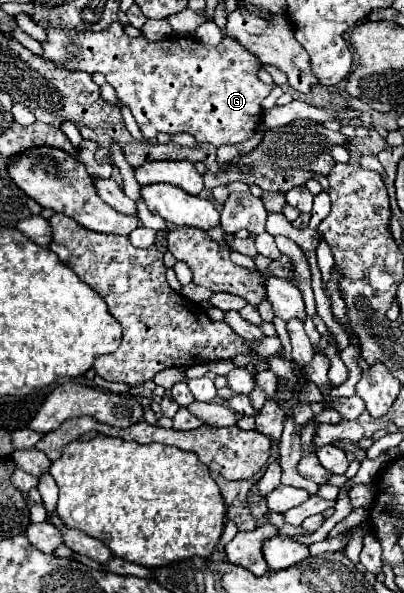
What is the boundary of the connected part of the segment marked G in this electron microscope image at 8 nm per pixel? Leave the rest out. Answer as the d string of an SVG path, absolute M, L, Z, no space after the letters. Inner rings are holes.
M115 20L113 26L101 32L85 34L47 28L47 44L43 48L45 60L61 62L67 70L105 74L121 104L135 116L145 138L155 138L159 132L187 132L197 142L215 146L243 142L255 134L261 120L261 102L275 86L257 78L261 66L257 56L233 38L225 38L219 46L205 46L181 36L147 44L141 36L127 36Z

